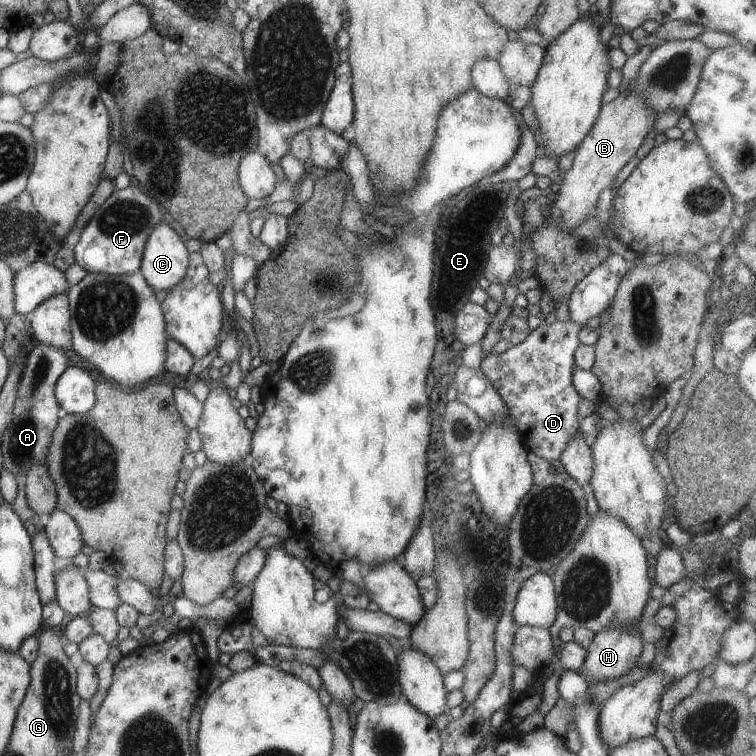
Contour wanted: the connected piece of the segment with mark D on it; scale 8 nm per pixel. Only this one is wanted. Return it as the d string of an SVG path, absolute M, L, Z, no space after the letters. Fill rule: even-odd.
M555 321L545 325L541 323L533 329L519 344L511 346L502 353L487 354L481 359L481 372L486 374L494 389L502 398L518 430L521 444L528 452L536 454L539 458L552 461L564 451L565 443L576 435L579 425L578 402L579 394L571 382L571 373L574 366L573 353L578 345L578 332L580 324L571 321Z

